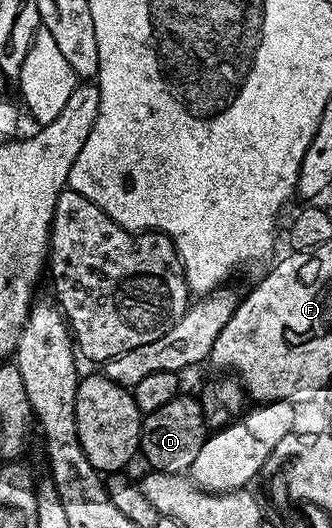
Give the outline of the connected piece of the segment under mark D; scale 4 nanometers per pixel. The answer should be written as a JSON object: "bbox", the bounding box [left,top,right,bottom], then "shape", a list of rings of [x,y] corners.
{"bbox":[139,396,210,474],"shape":[[[177,396],[170,400],[170,404],[162,404],[158,412],[147,415],[140,423],[139,453],[149,462],[153,471],[162,474],[184,474],[191,471],[194,456],[199,450],[210,431],[204,417],[199,401],[195,397],[184,398]]]}

